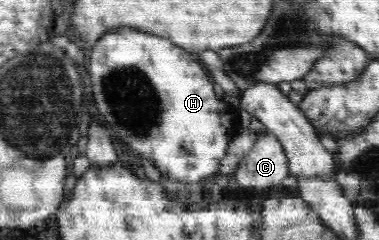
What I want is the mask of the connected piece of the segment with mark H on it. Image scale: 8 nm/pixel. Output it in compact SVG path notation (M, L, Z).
M120 27L107 31L91 47L87 53L86 67L90 73L94 101L106 125L112 127L114 133L132 150L150 159L162 177L185 185L198 185L218 173L228 143L234 139L232 133L238 127L238 113L234 110L236 105L233 105L232 113L228 113L230 107L216 99L208 73L192 53L176 47L168 39L150 35L150 32Z

